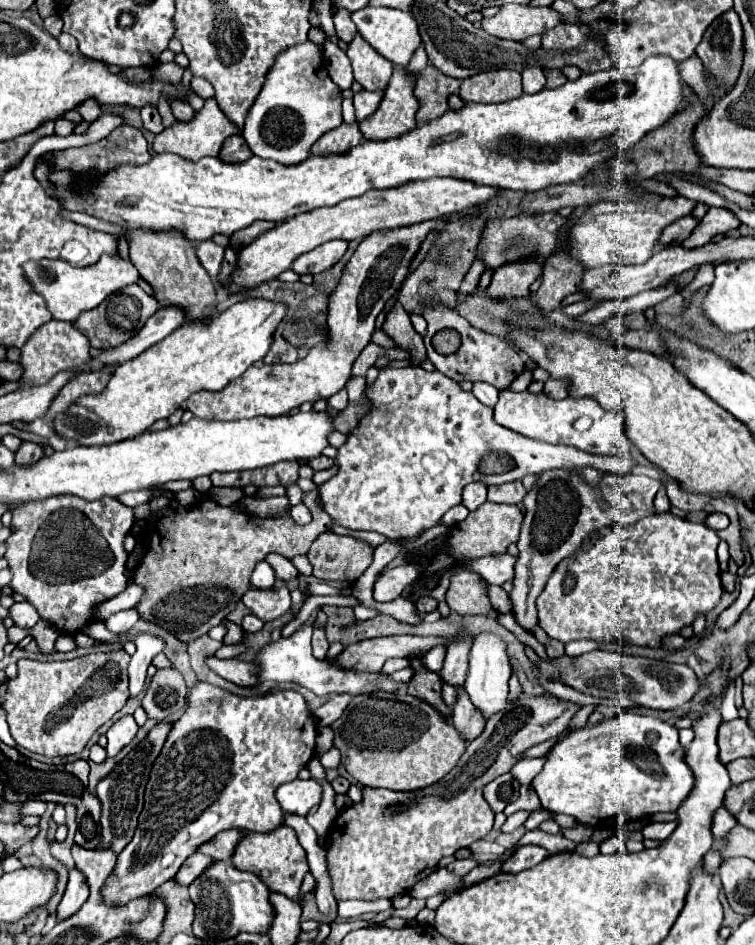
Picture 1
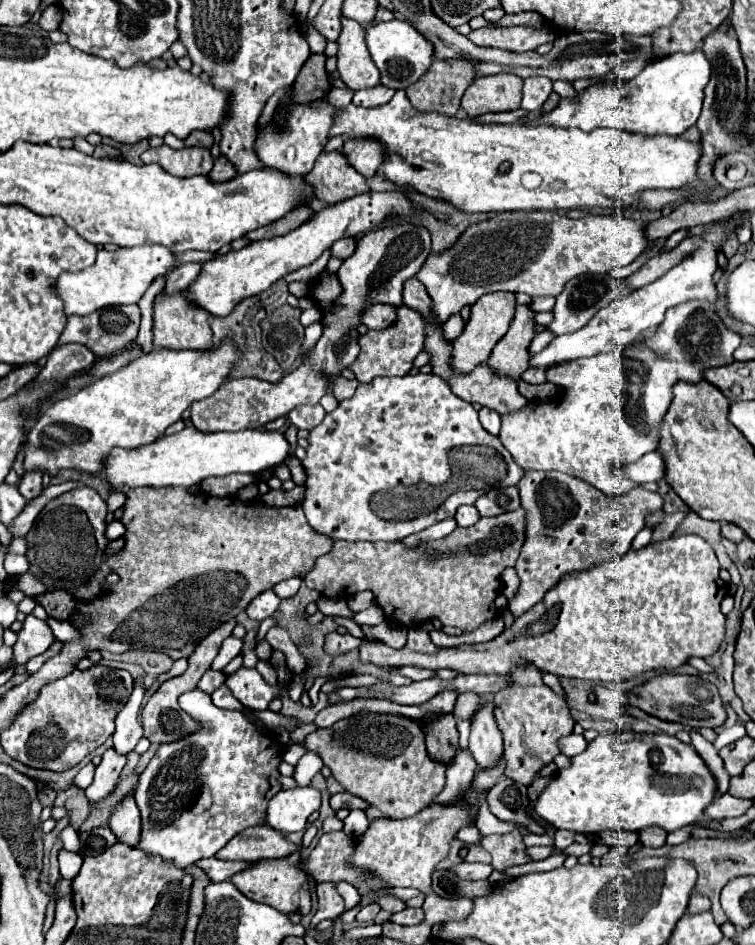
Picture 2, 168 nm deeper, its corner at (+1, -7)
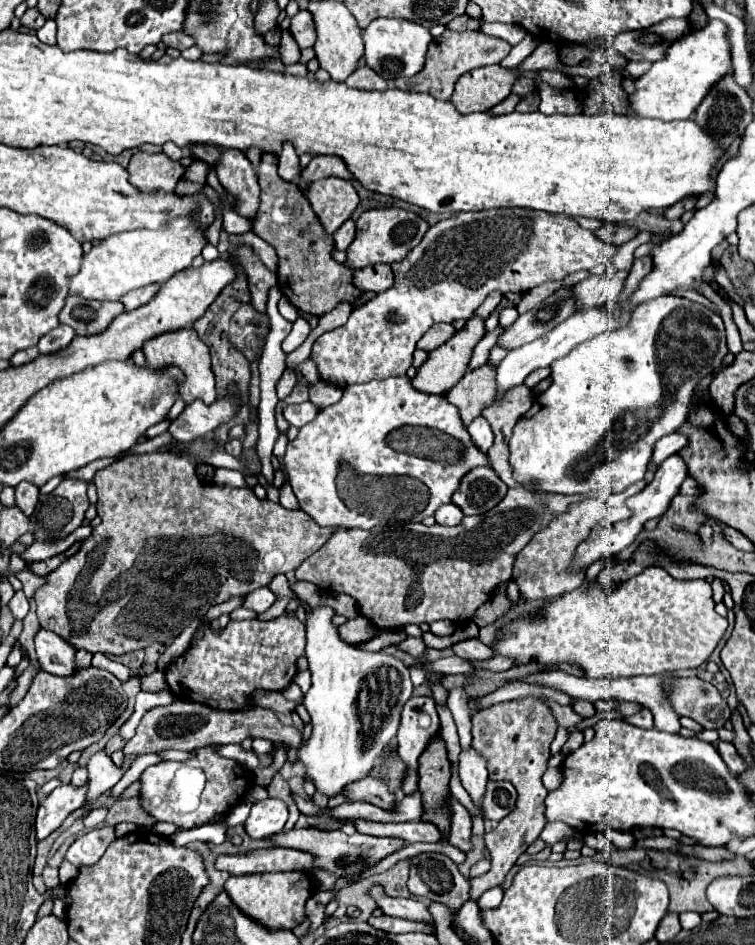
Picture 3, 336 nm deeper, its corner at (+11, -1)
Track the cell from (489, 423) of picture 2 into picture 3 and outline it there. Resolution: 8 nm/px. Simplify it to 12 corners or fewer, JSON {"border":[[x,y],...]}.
{"border":[[483,416],[469,424],[469,436],[483,454],[493,446],[493,430]]}

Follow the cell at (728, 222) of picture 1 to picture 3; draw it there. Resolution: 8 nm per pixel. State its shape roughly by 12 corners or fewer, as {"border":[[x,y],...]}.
{"border":[[625,272],[589,276],[573,286],[577,310],[605,306],[625,284]]}

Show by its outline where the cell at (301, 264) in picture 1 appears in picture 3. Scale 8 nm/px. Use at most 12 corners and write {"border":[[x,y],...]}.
{"border":[[347,220],[335,234],[335,248],[347,250],[355,238],[355,222]]}

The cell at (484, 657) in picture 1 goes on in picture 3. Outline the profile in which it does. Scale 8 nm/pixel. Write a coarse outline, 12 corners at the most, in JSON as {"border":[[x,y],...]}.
{"border":[[473,748],[459,756],[459,778],[481,812],[487,768]]}

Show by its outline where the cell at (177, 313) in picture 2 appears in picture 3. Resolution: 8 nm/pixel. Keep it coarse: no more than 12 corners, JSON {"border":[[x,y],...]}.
{"border":[[185,328],[143,346],[147,366],[175,366],[185,406],[215,402],[209,348]]}

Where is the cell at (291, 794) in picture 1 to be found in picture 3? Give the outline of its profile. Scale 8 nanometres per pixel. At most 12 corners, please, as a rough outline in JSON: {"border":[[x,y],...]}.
{"border":[[279,798],[259,800],[243,824],[253,840],[283,830],[287,806]]}

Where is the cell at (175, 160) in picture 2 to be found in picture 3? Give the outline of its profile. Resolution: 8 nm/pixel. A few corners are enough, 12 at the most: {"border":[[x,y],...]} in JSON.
{"border":[[137,152],[131,186],[173,192],[185,168],[165,154]]}

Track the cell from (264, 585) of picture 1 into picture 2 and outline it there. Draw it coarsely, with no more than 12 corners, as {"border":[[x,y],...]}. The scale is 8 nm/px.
{"border":[[263,592],[247,606],[255,620],[269,618],[279,606],[279,596]]}

